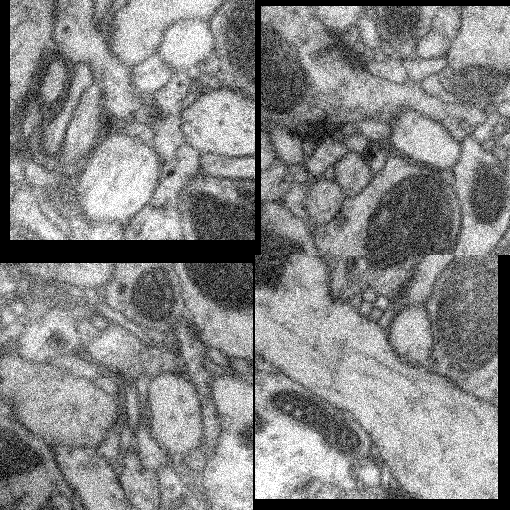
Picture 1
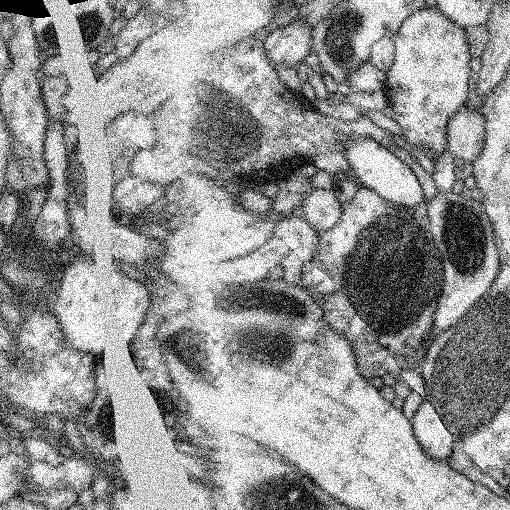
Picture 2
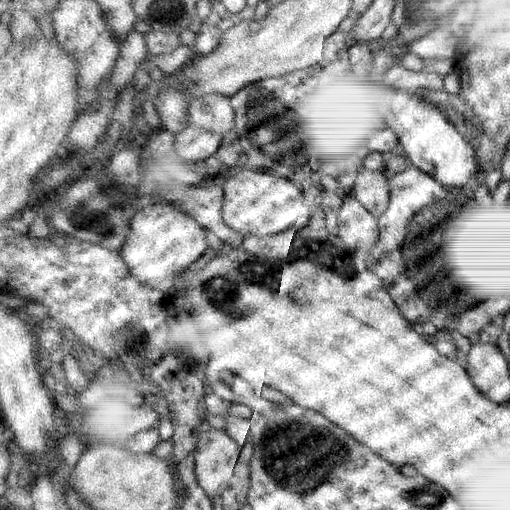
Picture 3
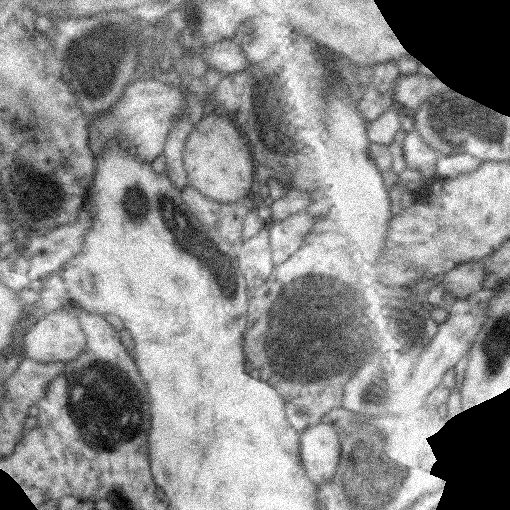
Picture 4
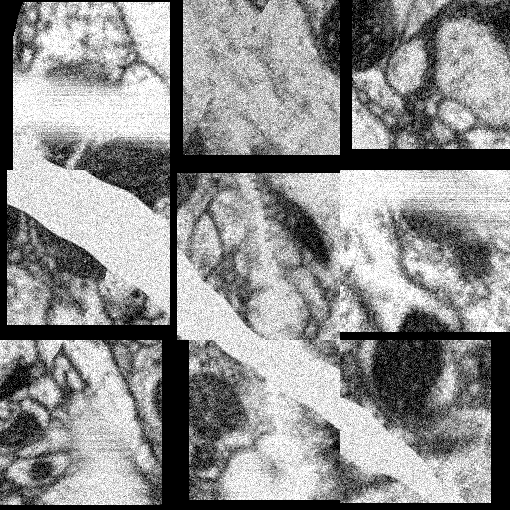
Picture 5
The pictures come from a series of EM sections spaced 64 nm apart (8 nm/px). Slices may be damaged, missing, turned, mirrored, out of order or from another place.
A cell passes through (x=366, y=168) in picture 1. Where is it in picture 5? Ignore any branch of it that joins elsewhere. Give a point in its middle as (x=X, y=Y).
(x=204, y=251)

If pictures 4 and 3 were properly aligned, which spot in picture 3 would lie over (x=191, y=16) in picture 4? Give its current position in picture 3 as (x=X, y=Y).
(x=142, y=134)

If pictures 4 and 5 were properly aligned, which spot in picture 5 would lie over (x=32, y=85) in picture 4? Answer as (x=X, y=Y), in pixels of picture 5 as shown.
(x=480, y=305)

